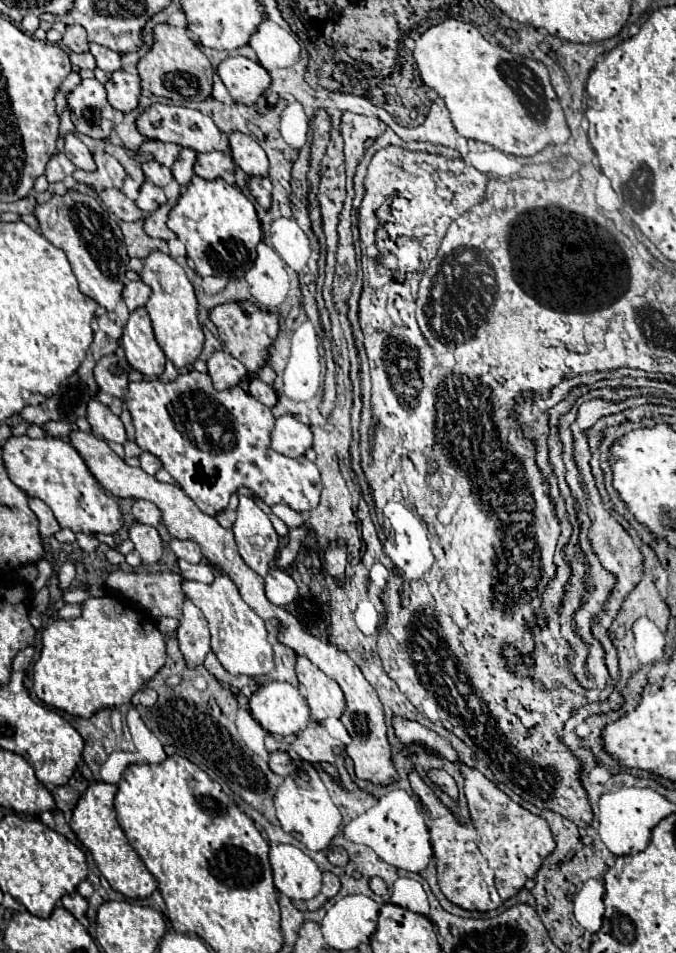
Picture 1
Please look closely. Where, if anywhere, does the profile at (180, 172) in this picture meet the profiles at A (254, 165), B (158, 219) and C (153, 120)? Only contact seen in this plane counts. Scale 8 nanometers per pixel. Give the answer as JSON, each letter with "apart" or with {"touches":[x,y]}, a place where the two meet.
{"A":"apart","B":"apart","C":{"touches":[191,148]}}

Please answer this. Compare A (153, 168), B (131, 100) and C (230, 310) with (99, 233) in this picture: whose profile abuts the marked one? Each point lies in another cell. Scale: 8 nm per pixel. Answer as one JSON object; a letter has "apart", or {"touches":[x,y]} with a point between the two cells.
{"A":"apart","B":"apart","C":"apart"}

